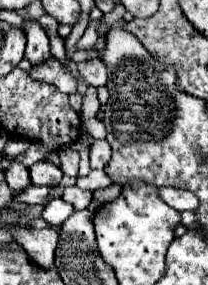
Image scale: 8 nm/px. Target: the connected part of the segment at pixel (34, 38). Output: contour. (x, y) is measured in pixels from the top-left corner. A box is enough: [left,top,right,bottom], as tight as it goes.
[24,21,52,65]

